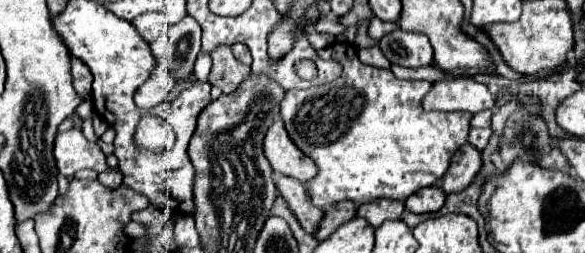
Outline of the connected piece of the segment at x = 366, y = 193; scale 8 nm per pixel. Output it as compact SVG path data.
M335 41L335 45L321 49L317 55L321 59L339 61L343 65L341 77L321 87L291 89L281 101L281 117L291 141L317 165L317 175L307 181L311 203L325 209L339 201L353 201L355 205L381 197L405 201L417 189L437 185L449 169L449 157L467 143L471 115L468 112L423 111L421 97L431 89L429 81L405 81L397 79L389 69L363 65L357 57L355 45L351 43Z

